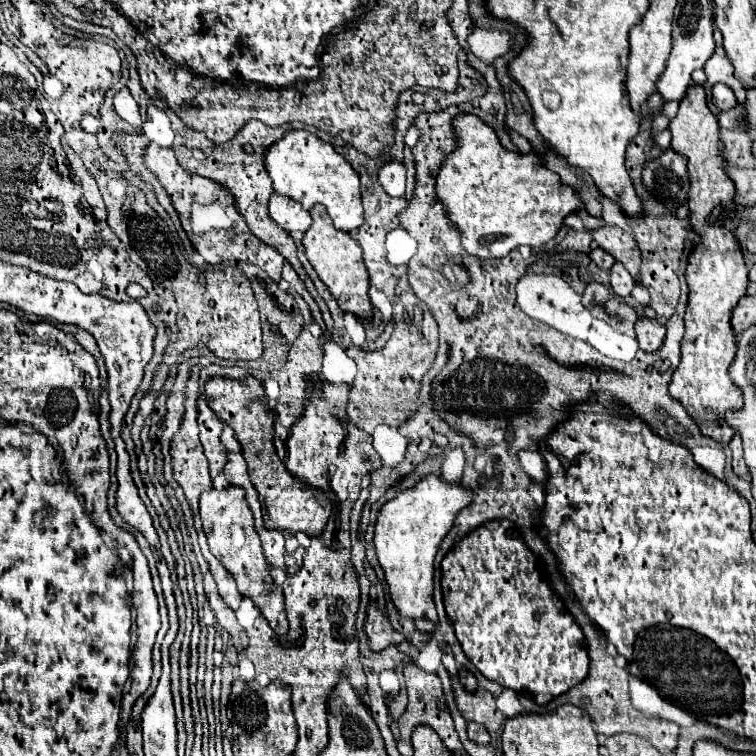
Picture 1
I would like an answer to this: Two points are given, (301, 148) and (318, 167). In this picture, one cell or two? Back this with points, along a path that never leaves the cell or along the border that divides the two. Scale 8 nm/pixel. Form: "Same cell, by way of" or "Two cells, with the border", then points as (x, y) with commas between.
Same cell, by way of (311, 157)

